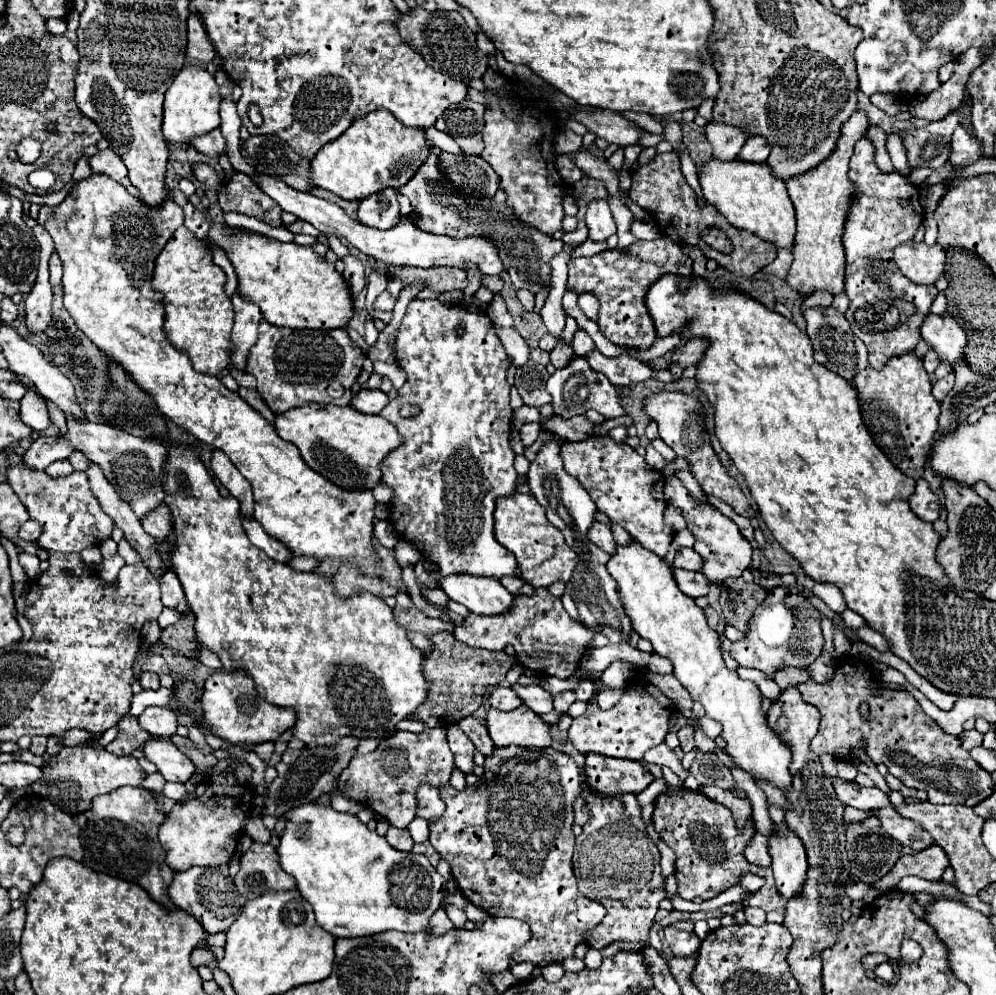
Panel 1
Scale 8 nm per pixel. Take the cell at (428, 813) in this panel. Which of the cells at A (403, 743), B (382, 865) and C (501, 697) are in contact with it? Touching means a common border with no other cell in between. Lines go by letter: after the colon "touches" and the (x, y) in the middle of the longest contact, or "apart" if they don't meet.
A: touches (415, 794)
B: apart
C: apart

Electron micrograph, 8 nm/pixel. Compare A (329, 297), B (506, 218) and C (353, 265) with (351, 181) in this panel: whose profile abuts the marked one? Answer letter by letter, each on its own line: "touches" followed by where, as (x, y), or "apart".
A: apart
B: touches (415, 173)
C: apart

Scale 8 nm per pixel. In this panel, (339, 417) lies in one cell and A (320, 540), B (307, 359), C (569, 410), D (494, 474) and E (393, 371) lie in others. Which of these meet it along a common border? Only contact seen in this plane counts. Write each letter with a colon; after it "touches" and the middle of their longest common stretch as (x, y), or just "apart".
A: touches (313, 469)
B: touches (313, 403)
C: apart
D: touches (392, 450)
E: apart

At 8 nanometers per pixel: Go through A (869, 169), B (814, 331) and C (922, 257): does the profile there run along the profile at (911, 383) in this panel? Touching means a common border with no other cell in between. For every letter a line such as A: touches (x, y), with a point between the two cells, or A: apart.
A: touches (888, 358)
B: touches (858, 372)
C: apart

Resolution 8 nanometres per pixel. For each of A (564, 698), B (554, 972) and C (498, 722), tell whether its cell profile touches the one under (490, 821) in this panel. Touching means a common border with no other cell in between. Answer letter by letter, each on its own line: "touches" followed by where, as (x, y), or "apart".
A: apart
B: touches (551, 962)
C: touches (523, 746)

